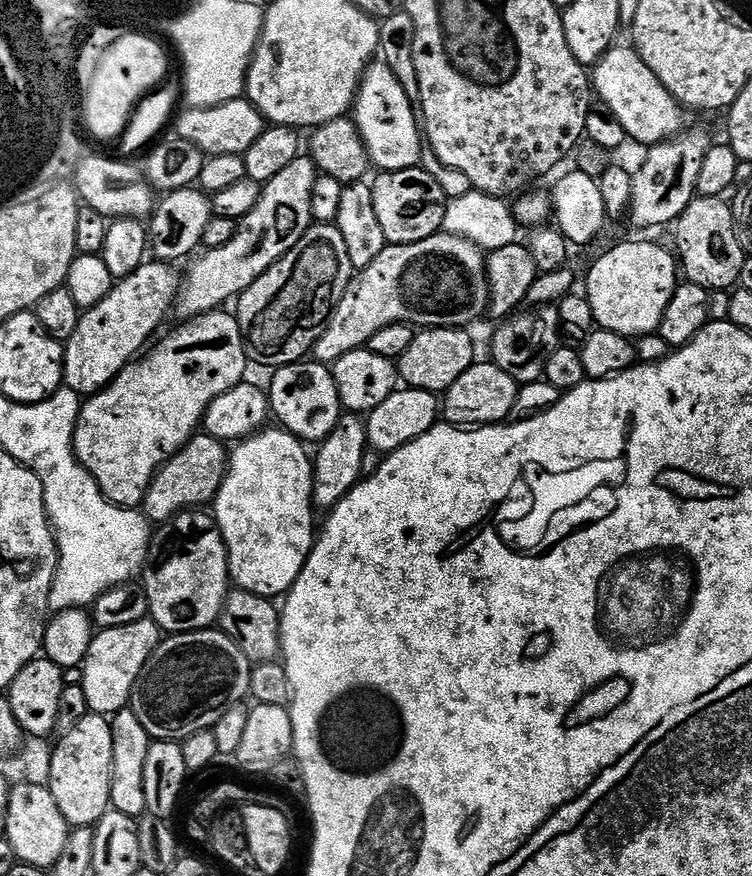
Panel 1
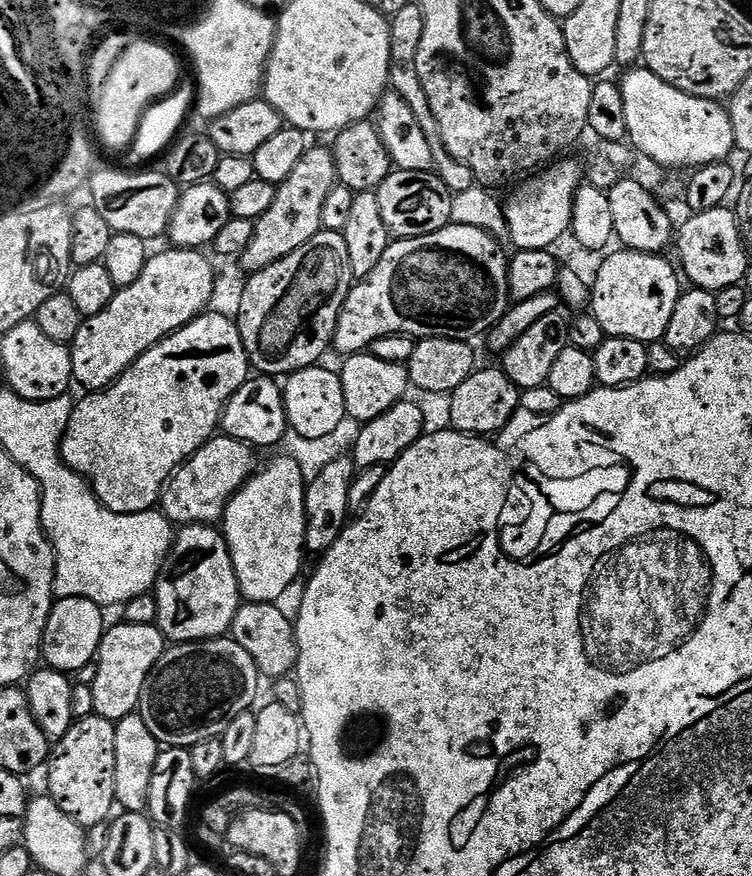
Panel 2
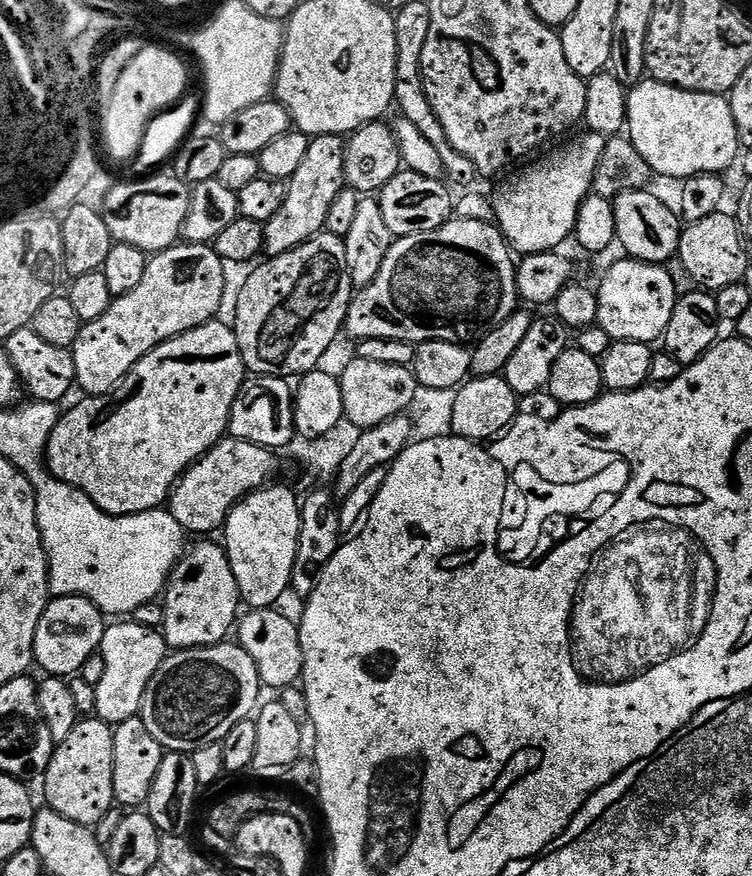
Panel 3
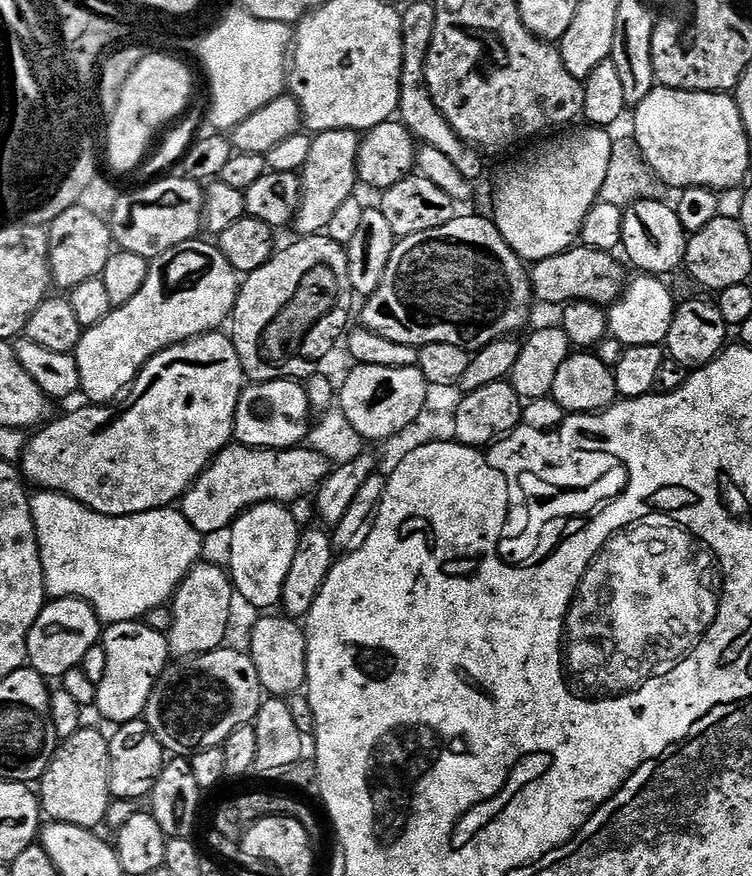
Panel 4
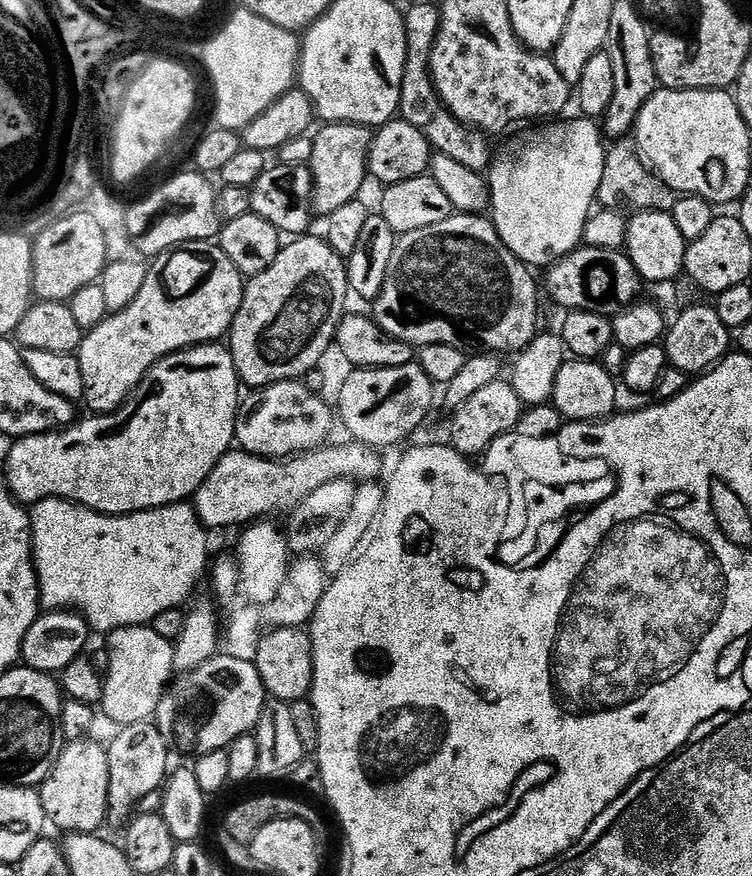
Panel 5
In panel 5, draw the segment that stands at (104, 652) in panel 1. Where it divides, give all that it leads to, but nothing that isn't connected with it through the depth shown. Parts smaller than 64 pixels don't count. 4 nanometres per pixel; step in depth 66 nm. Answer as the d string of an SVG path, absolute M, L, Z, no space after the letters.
M150 626L119 628L107 633L108 674L103 677L102 709L116 726L151 721L156 707L174 676L173 641L154 634Z

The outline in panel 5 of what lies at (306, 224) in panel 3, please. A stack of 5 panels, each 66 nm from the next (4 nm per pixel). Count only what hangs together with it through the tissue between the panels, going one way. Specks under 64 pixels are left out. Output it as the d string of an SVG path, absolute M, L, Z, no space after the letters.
M329 124L323 125L324 129L320 133L317 131L313 139L313 156L310 163L312 170L312 206L317 217L329 218L336 210L342 209L352 200L361 195L359 193L364 188L364 180L369 179L368 155L372 145L374 135L371 127L362 124Z

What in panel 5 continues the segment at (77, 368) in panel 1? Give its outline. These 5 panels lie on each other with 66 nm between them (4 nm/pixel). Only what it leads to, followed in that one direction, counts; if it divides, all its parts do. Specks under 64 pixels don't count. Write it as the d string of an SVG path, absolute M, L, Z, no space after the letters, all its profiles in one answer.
M186 241L155 257L138 298L134 298L126 310L109 314L97 328L87 329L78 353L84 383L83 403L88 404L87 411L92 414L118 411L142 382L144 375L162 358L199 344L223 341L231 333L234 318L242 306L245 283L245 277L240 275L234 262L226 258L216 242Z

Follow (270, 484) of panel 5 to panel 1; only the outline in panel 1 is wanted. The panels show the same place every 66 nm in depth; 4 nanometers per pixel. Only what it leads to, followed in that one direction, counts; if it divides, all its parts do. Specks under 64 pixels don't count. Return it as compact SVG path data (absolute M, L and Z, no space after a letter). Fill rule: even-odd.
M197 434L189 440L181 452L171 460L165 460L152 485L144 495L142 511L153 525L159 526L163 520L196 510L199 504L211 505L216 499L216 492L222 486L226 471L226 444L207 434ZM225 448L225 452L224 452Z

